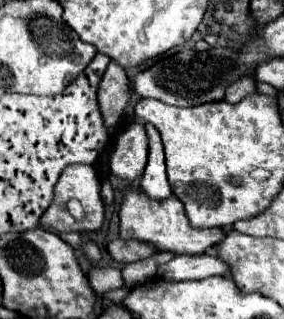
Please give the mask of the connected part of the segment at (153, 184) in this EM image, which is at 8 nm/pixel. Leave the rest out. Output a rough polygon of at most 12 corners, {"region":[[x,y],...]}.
{"region":[[158,131],[150,137],[146,171],[138,189],[154,201],[172,195],[166,179],[164,147]]}

